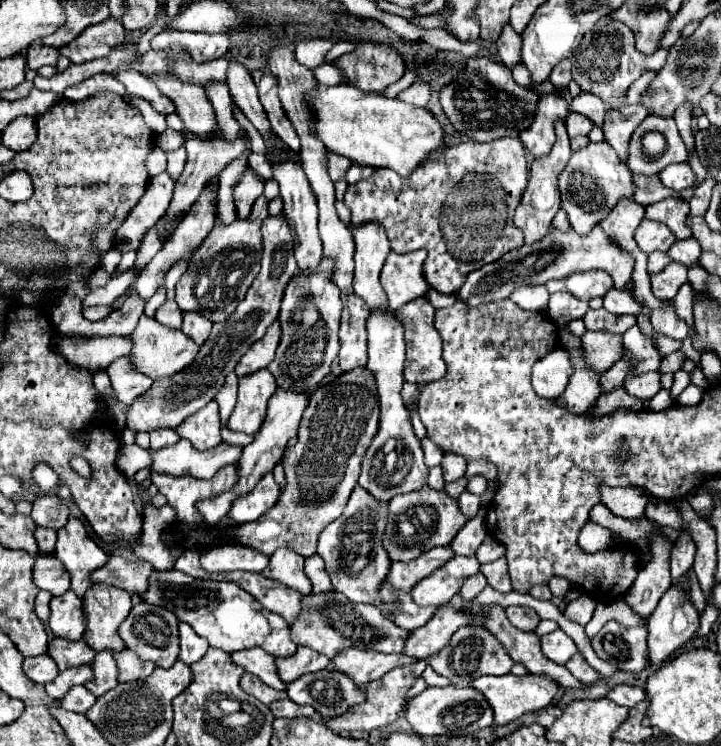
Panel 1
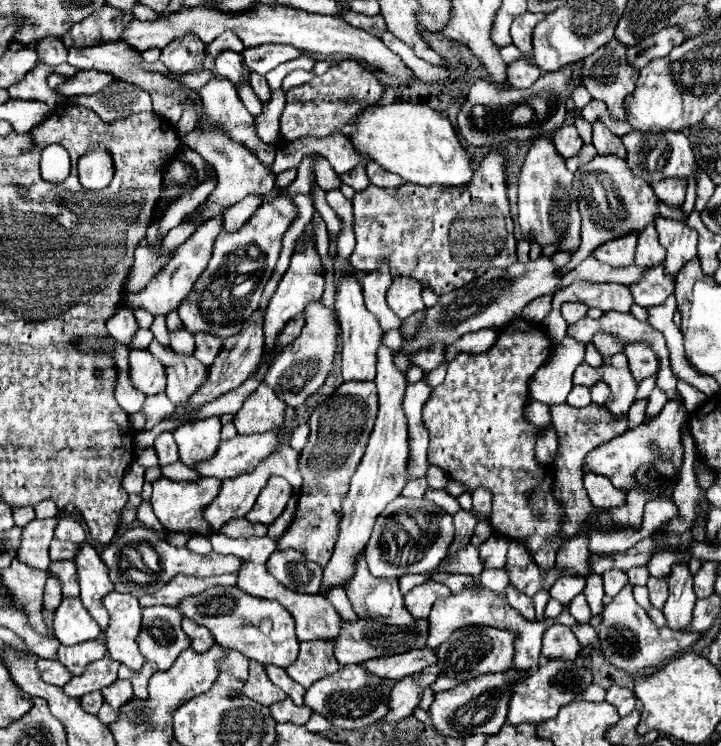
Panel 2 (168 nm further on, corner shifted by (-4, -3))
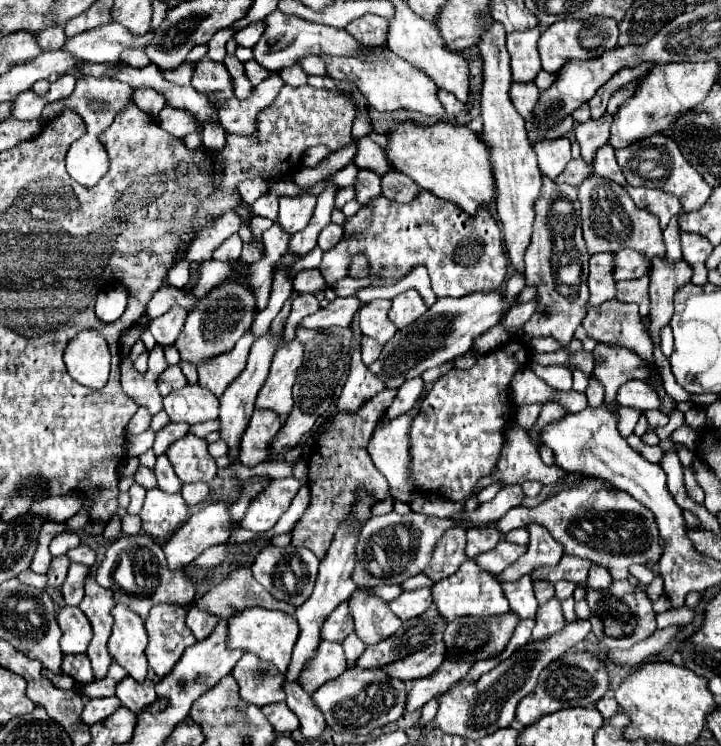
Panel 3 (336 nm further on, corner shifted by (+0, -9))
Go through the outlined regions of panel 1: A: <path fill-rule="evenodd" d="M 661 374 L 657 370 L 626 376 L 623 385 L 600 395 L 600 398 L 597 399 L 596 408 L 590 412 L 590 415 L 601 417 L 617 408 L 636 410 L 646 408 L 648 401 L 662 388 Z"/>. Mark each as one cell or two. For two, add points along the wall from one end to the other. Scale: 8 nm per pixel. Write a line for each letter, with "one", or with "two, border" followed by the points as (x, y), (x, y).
A: two, border (623, 385), (632, 396), (636, 396), (646, 403)

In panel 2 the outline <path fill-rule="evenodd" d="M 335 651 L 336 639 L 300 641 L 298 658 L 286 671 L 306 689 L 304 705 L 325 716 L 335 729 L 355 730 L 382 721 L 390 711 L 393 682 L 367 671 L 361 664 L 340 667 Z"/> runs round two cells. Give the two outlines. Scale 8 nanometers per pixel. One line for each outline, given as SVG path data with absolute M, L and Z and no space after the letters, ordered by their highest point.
M336 639L300 641L298 658L286 668L287 674L303 688L339 670L336 659Z
M349 664L339 667L339 670L334 674L325 676L325 678L310 685L306 689L304 705L325 716L335 729L365 728L388 716L392 685L393 682L367 671L361 664Z

